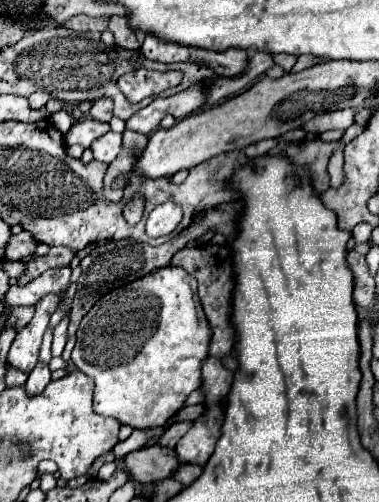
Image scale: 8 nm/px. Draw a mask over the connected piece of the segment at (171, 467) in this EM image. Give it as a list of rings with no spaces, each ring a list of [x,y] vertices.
[[[160,444],[146,446],[146,448],[126,454],[122,464],[128,470],[130,478],[136,482],[142,482],[142,484],[150,484],[150,482],[168,478],[180,466],[176,452],[170,448],[164,448]]]

